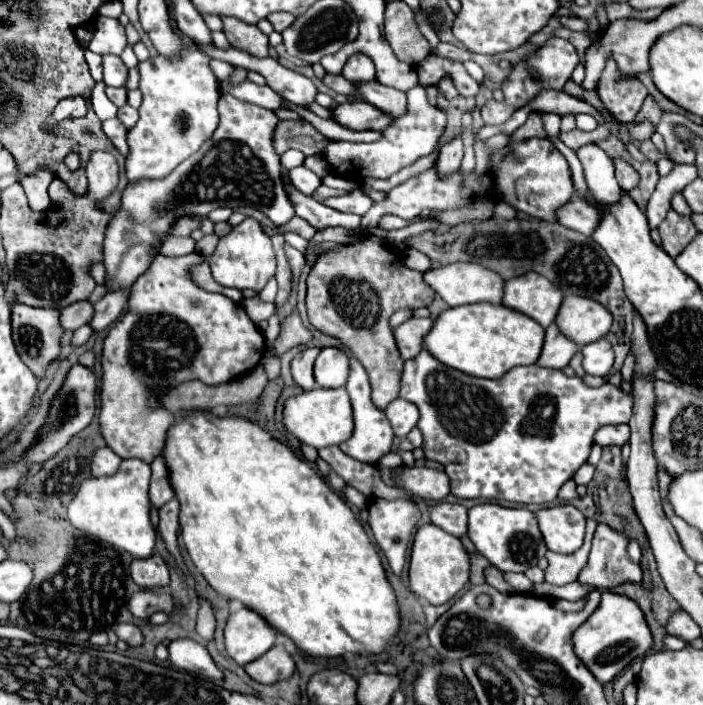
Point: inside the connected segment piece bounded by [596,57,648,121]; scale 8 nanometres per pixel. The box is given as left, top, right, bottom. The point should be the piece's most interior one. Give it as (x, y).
(623, 98)

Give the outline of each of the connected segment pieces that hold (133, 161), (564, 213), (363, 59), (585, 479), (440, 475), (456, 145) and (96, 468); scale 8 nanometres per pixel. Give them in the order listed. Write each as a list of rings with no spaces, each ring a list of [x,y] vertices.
[[[182,35],[186,49],[180,57],[164,59],[162,55],[140,63],[140,91],[144,101],[140,105],[140,119],[128,131],[130,155],[126,159],[128,181],[146,177],[162,179],[184,159],[200,149],[218,127],[218,79],[210,73],[208,61],[196,47]]]
[[[576,193],[568,203],[564,203],[556,211],[556,221],[560,225],[580,231],[584,235],[592,235],[594,227],[598,225],[598,219],[600,219],[600,209],[594,203],[580,199]]]
[[[358,53],[352,55],[342,71],[342,75],[352,81],[352,83],[366,83],[366,81],[374,81],[374,63],[370,57]]]
[[[586,462],[578,469],[573,479],[577,485],[587,485],[593,479],[594,472],[595,467]]]
[[[408,467],[402,471],[398,479],[398,487],[420,495],[424,499],[444,499],[450,493],[450,479],[444,471],[430,469],[430,467]]]
[[[454,139],[454,141],[446,143],[440,149],[440,157],[438,157],[438,163],[436,163],[436,173],[440,177],[448,177],[448,175],[456,173],[460,163],[462,163],[462,155],[464,155],[464,149],[462,149],[460,139]]]
[[[102,447],[102,449],[96,449],[96,451],[94,451],[90,469],[92,469],[92,475],[94,475],[94,477],[112,475],[112,473],[118,469],[118,463],[120,463],[118,455],[114,455],[114,451],[110,451],[108,447]]]

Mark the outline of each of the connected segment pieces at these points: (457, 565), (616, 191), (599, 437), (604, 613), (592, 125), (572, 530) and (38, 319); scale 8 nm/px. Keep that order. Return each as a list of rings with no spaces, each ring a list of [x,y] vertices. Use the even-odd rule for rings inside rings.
[[[434,523],[422,525],[414,535],[412,555],[410,555],[410,589],[424,601],[432,605],[442,605],[450,601],[470,579],[470,555],[458,537],[442,531]]]
[[[584,145],[576,153],[582,161],[592,197],[604,203],[616,203],[620,197],[620,185],[614,177],[612,159],[596,145]]]
[[[608,425],[608,427],[600,427],[594,433],[594,443],[600,447],[606,447],[606,445],[622,447],[628,439],[630,439],[628,425]]]
[[[602,591],[602,603],[598,611],[594,611],[594,615],[574,633],[576,655],[602,683],[612,681],[636,657],[638,659],[646,657],[650,649],[652,649],[652,633],[640,605],[626,595],[618,595],[612,591]]]
[[[589,114],[576,115],[576,126],[583,131],[592,131],[598,126],[597,121]]]
[[[554,505],[536,511],[546,547],[558,553],[576,551],[584,541],[586,517],[574,505]]]
[[[20,303],[12,305],[12,339],[18,355],[30,367],[30,371],[34,371],[36,377],[44,377],[50,361],[60,355],[60,335],[62,327],[58,323],[56,309],[34,309]]]

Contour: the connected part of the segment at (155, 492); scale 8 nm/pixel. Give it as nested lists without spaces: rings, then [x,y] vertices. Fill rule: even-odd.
[[[160,455],[154,463],[152,463],[152,479],[150,479],[150,491],[148,491],[148,499],[150,499],[150,507],[160,509],[164,503],[168,503],[174,497],[174,491],[170,489],[168,483],[168,469],[164,465],[164,457]]]

